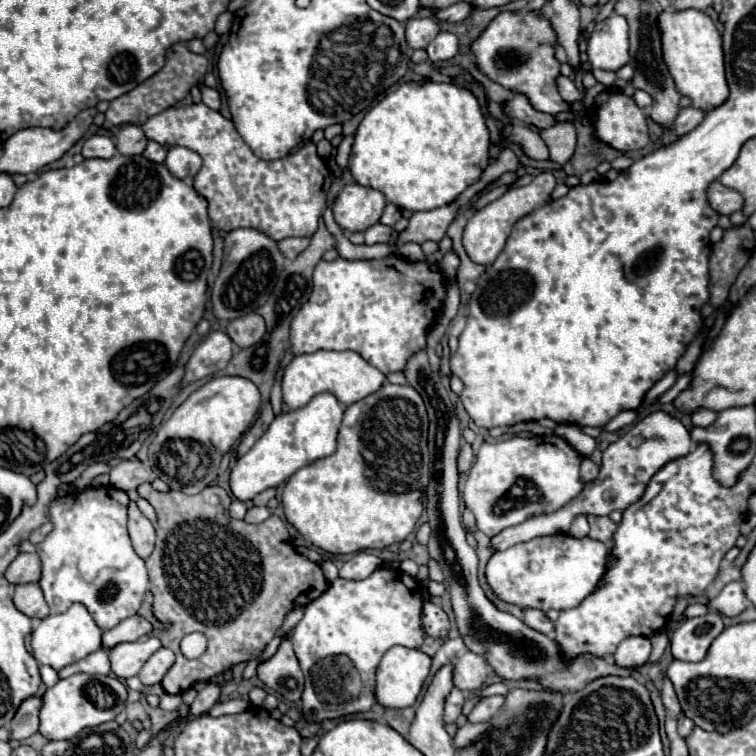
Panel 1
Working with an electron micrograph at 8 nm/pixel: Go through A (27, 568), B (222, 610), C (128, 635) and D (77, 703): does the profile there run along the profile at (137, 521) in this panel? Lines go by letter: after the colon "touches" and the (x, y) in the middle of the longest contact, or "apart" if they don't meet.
A: apart
B: touches (155, 541)
C: apart
D: apart

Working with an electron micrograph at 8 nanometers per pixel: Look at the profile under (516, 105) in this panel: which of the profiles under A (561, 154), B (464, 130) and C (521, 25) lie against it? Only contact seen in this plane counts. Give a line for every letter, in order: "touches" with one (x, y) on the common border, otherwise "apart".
A: touches (548, 127)
B: apart
C: touches (533, 105)

